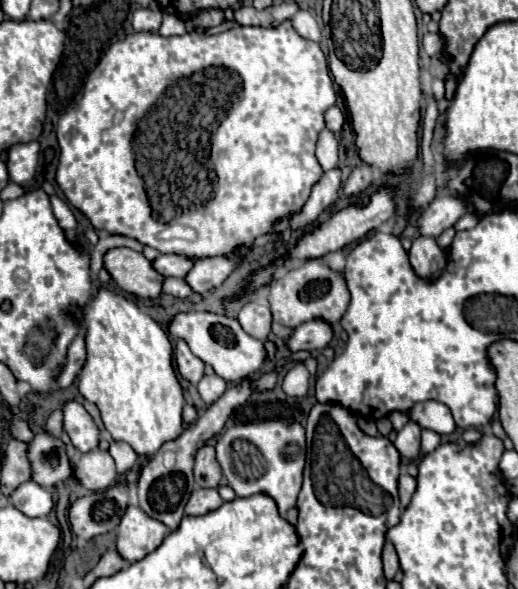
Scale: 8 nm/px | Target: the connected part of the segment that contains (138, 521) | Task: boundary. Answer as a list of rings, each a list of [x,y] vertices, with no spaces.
[[[128,506],[118,526],[116,550],[124,558],[124,562],[138,562],[162,544],[166,532],[168,530],[164,528],[164,524],[144,516],[138,506]]]

